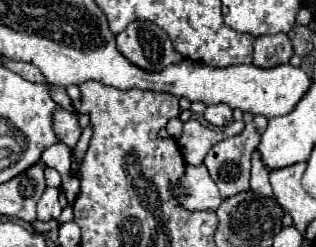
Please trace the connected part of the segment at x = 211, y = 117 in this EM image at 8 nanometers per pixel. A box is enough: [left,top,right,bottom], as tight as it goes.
[205,103,233,127]

